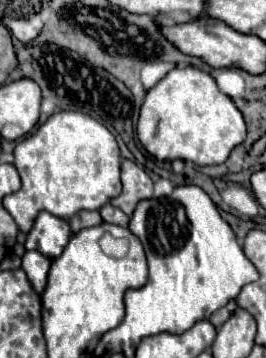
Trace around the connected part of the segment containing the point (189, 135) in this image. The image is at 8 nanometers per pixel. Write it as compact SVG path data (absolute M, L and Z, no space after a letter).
M187 66L171 70L147 92L137 120L141 146L157 160L189 160L197 166L223 164L231 150L245 142L247 128L243 114L233 100L217 88L217 82L203 70Z

